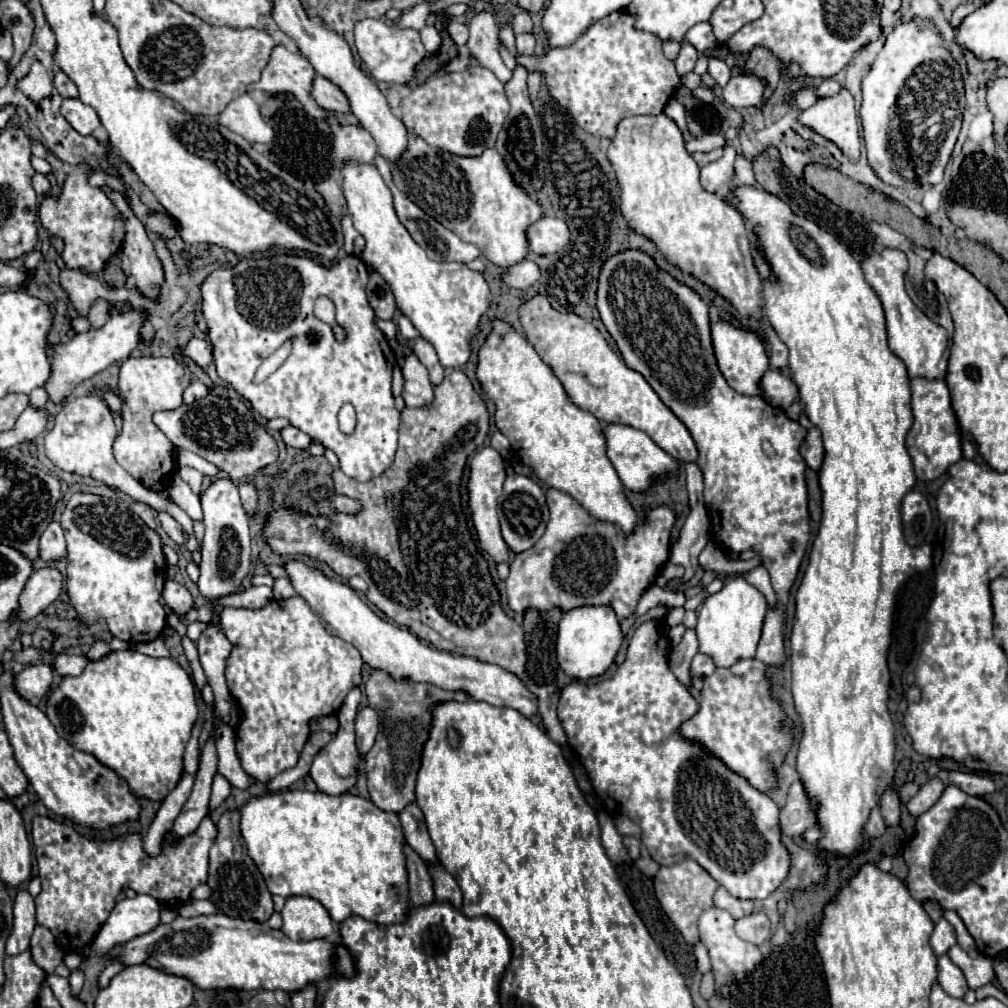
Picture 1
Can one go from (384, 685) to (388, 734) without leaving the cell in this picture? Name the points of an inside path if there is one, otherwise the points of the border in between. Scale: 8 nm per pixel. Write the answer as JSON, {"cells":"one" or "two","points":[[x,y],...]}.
{"cells":"one","points":[[396,709]]}

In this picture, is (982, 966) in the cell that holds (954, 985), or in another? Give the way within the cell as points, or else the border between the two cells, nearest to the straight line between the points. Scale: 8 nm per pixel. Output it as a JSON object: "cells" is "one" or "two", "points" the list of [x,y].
{"cells":"two","points":[[947,954],[951,958],[951,961],[953,961],[955,965],[958,965],[963,970],[963,973],[965,974],[967,980],[967,985],[970,988]]}

